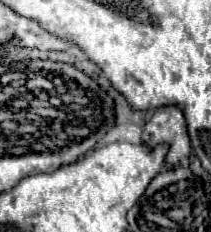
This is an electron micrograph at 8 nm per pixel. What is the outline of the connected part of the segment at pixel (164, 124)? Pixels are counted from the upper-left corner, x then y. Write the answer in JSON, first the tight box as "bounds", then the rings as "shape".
{"bounds":[142,107,192,167],"shape":[[[162,107],[156,109],[152,119],[144,125],[142,143],[154,149],[156,145],[166,143],[166,167],[180,167],[192,153],[186,121],[178,107]]]}

